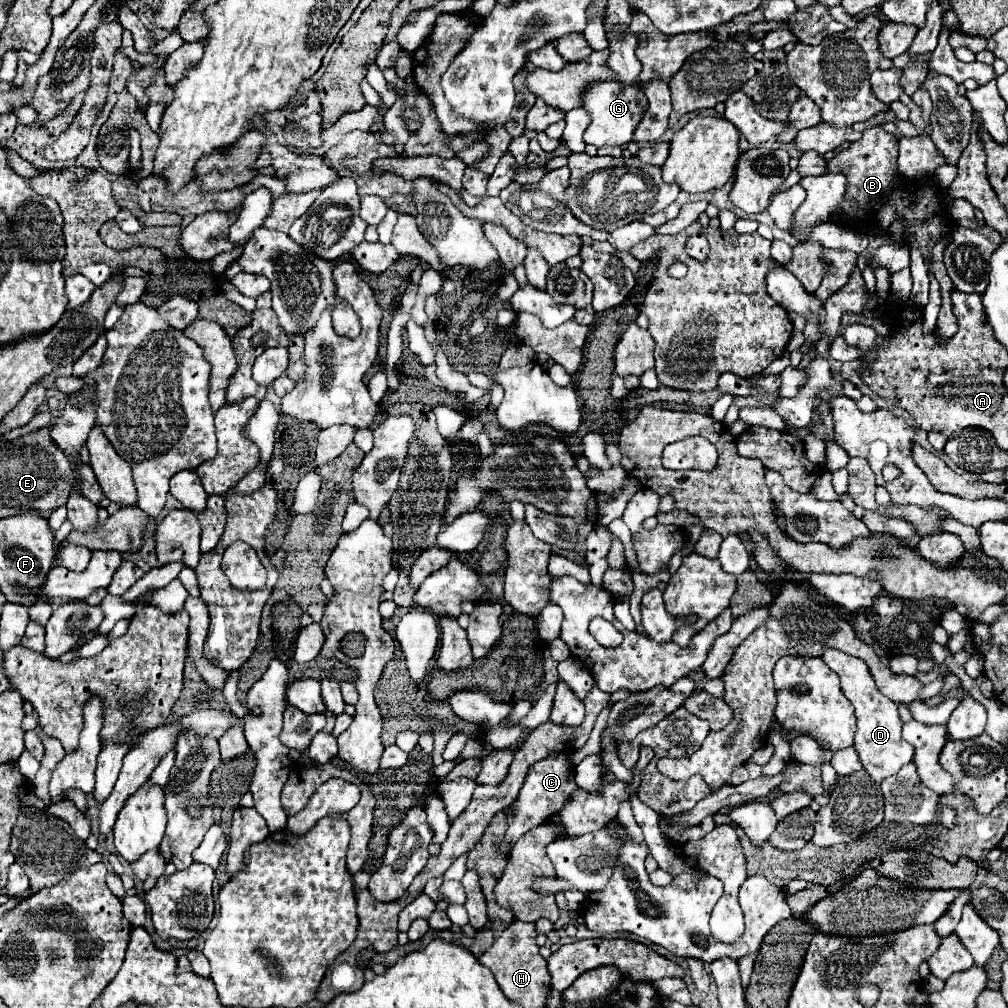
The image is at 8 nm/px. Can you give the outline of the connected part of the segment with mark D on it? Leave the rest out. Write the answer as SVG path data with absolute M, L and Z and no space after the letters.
M829 649L829 651L825 651L823 661L839 675L841 689L843 689L845 697L851 701L851 705L855 707L855 717L857 717L855 749L857 749L857 755L863 763L863 769L871 775L873 781L881 783L885 777L897 773L903 765L907 765L913 759L913 745L909 745L901 737L903 721L899 719L897 705L891 699L885 699L877 691L873 677L861 659L851 657L851 655L837 651L837 649Z

